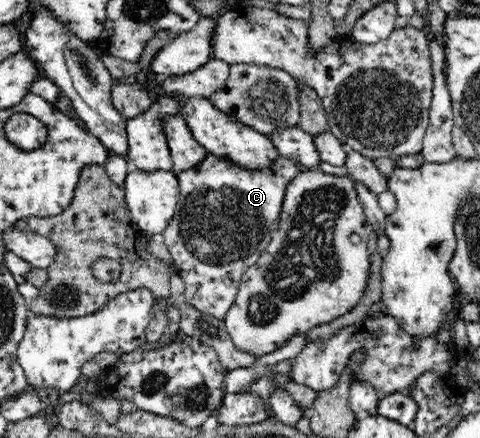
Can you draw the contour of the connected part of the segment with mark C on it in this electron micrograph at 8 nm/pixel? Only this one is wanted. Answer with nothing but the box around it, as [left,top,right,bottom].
[160,153,301,320]

